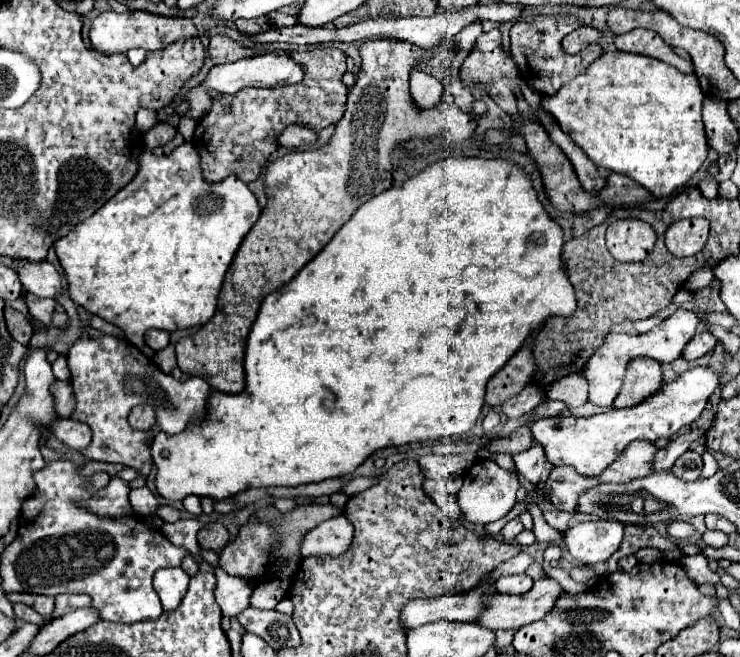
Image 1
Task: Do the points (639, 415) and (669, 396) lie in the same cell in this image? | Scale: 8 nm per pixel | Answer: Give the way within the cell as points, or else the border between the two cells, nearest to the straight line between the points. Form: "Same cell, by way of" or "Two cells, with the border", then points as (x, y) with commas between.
Same cell, by way of (653, 405)

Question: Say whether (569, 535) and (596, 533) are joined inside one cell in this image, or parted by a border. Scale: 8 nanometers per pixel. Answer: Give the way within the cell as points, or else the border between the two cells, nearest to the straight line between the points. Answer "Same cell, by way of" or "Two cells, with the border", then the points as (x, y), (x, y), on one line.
Same cell, by way of (583, 534)

